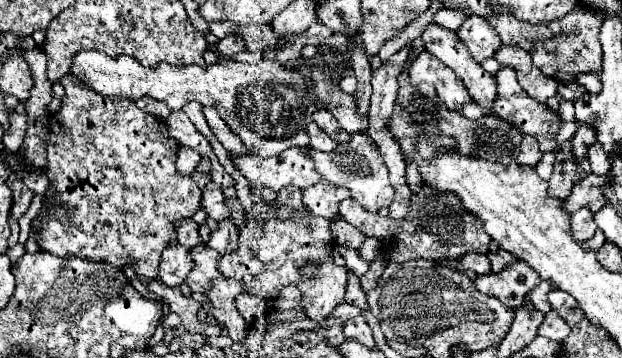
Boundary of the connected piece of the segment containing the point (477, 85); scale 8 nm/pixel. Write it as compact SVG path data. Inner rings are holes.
M431 22L425 26L421 40L425 42L425 52L431 52L431 56L441 60L463 80L475 102L481 106L491 106L495 98L495 78L471 60L471 54L457 40L455 32Z

